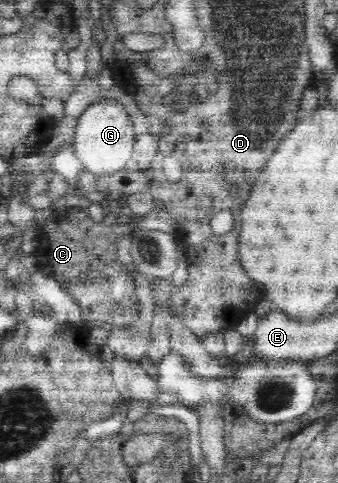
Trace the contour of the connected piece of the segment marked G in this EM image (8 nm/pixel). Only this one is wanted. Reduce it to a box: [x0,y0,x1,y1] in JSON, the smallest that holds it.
[72,98,134,174]

